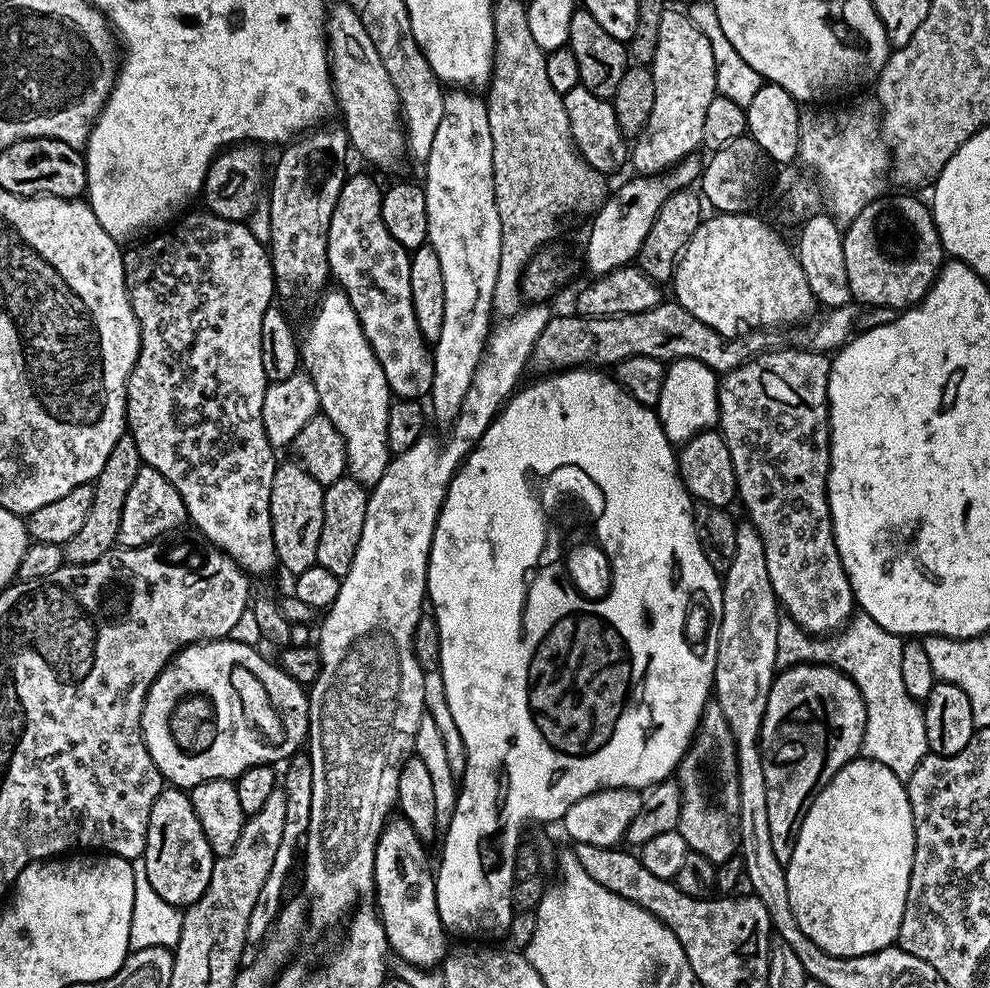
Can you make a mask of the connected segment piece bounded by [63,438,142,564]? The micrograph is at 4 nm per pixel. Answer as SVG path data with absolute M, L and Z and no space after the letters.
M121 438L114 442L114 450L110 450L110 458L106 458L106 466L96 475L94 481L94 503L90 505L90 514L86 514L86 526L74 534L68 543L63 545L67 563L85 564L97 560L118 544L118 526L122 522L122 506L126 506L126 494L130 494L130 486L134 486L134 478L138 478L138 470L142 466L138 446L130 438Z

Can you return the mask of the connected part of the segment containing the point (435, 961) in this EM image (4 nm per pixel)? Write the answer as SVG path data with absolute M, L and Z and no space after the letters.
M403 818L389 819L380 836L376 840L376 857L374 858L374 874L372 883L376 892L375 907L380 913L380 921L388 935L388 947L396 952L405 964L413 964L419 968L435 969L450 951L449 933L444 923L438 918L438 898L436 897L436 877L433 869L428 869L428 852L425 841L414 834L414 826Z

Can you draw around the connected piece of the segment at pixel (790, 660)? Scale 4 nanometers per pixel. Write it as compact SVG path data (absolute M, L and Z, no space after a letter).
M863 614L852 619L832 638L817 638L784 618L778 626L777 665L831 664L845 672L858 686L866 706L863 755L886 766L899 780L908 781L918 762L929 755L924 709L902 683L902 646L904 640L887 632L874 618Z

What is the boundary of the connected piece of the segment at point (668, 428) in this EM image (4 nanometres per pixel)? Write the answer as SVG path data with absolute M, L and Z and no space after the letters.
M678 359L667 365L662 382L662 398L658 398L654 411L660 417L666 438L673 445L683 445L691 436L711 429L717 423L719 389L717 373L698 360Z

